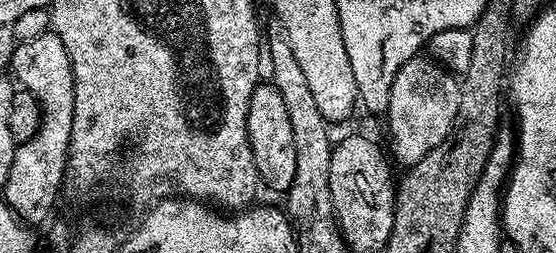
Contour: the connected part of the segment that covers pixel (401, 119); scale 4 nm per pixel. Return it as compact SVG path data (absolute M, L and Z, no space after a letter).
M425 55L412 57L395 75L395 83L391 83L389 92L389 102L383 114L383 120L389 124L389 141L393 144L392 156L402 161L402 166L408 167L419 163L427 151L439 147L443 139L453 131L455 115L459 115L459 91L461 90L460 80L450 73L444 65L437 64L436 61Z

